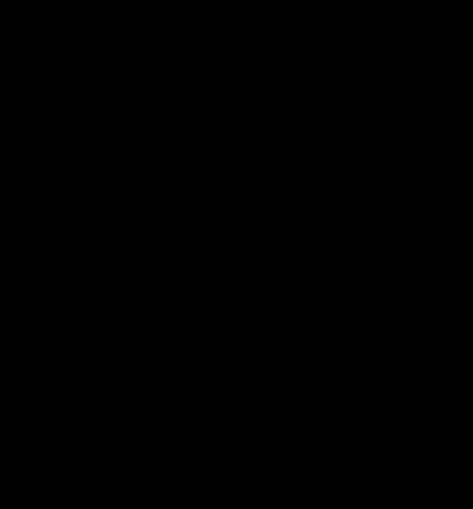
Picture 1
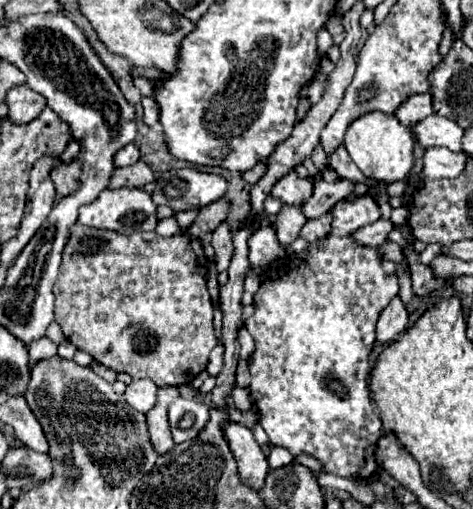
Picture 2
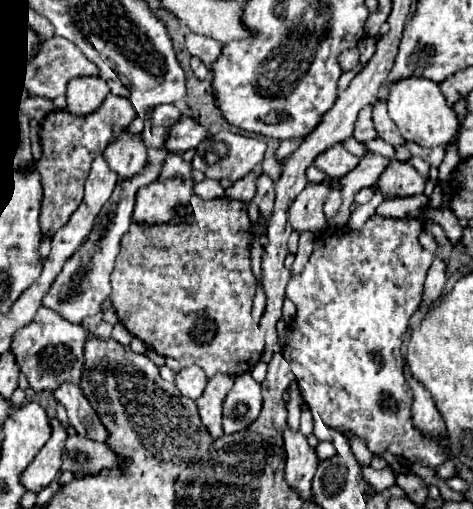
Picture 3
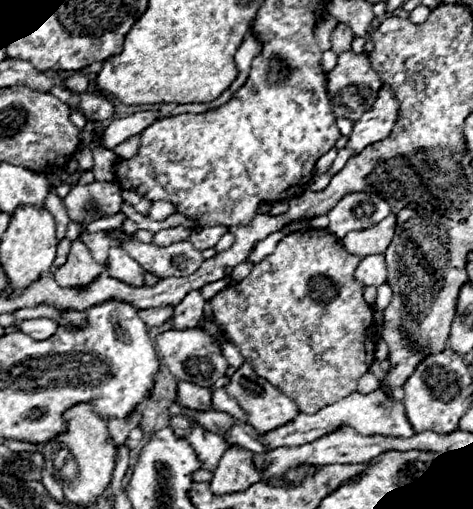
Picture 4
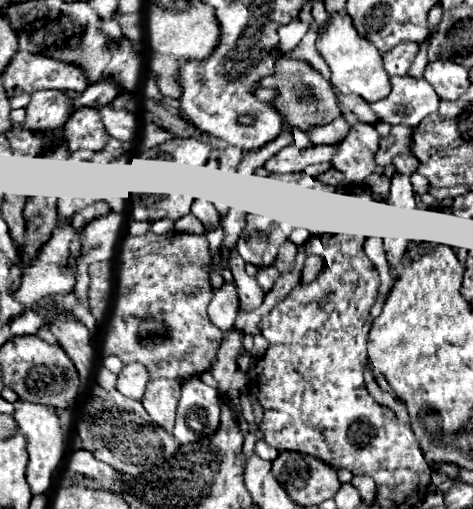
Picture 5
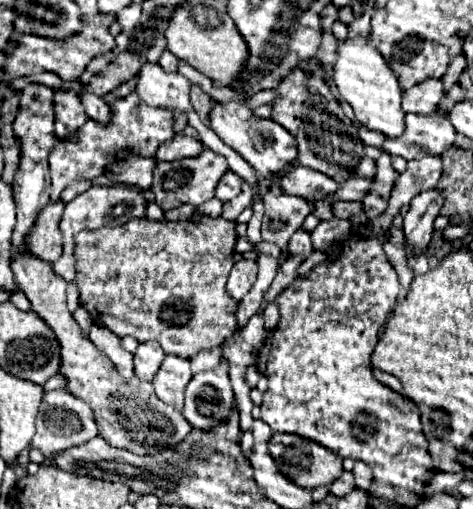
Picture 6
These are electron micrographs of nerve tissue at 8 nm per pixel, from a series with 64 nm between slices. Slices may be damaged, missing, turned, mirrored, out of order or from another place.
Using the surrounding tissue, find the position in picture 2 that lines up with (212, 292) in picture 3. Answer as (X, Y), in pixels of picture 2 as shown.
(157, 301)

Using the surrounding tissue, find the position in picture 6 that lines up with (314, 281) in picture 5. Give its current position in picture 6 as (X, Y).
(326, 260)

